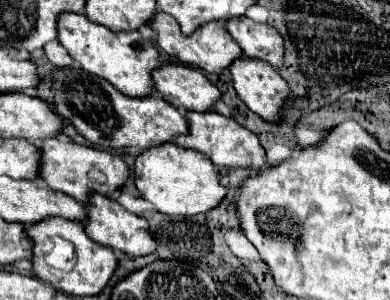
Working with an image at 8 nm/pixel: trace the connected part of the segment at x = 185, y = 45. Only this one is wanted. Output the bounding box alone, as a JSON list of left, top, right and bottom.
[149,16,243,74]

